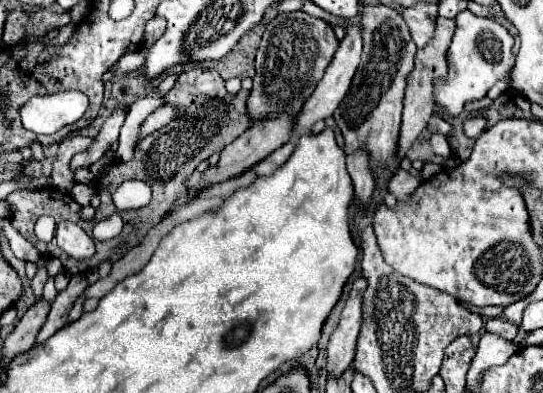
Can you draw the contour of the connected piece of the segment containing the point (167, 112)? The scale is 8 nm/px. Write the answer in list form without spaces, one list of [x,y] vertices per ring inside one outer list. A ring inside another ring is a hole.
[[[160,106],[156,112],[152,112],[140,126],[140,138],[146,138],[148,134],[160,130],[162,126],[166,126],[172,118],[176,116],[176,110],[172,106]]]

